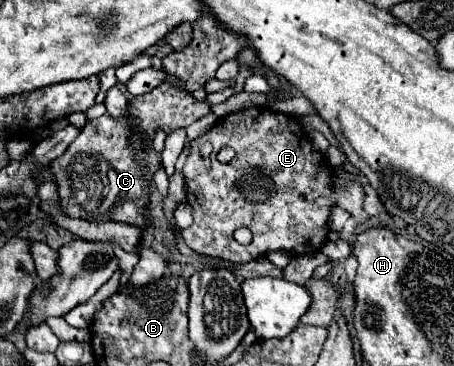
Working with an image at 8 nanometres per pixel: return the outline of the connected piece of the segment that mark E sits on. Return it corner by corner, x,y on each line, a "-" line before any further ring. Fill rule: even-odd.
250,107
250,109
244,109
244,111
230,113
230,115
222,117
222,119
218,119
218,121
212,125
212,129
208,129
204,135
196,137
196,139
192,141
192,149
190,149
190,155
188,155
186,165
184,165
184,179
186,179
186,189
188,189
186,201
188,201
188,205
192,207
192,217
194,217
194,223
192,223
188,229
182,231
182,237
184,237
186,245
188,245
190,249
198,251
198,253
204,253
204,255
210,255
210,257
218,257
218,259
228,259
228,261
234,261
234,263
248,263
248,261
254,261
254,259
258,259
260,255
264,255
266,251
284,251
284,253
288,253
288,255
292,255
292,257
318,253
320,247
326,243
326,237
328,237
328,217
330,217
332,207
342,207
344,211
348,211
348,213
356,219
356,225
360,225
360,223
364,223
364,221
368,219
366,211
362,209
362,205
364,205
364,195
366,195
364,189
362,189
362,185
360,185
358,181
348,181
348,183
344,183
344,185
336,185
336,183
334,183
332,169
330,169
330,165
326,163
326,157
324,157
322,153
318,153
318,151
312,147
310,135
300,127
298,117
294,117
294,115
284,115
284,113
274,113
274,111
264,109
264,107
-
222,147
232,147
232,149
236,151
236,155
234,155
232,161
220,163
220,161
216,159
216,155
218,155
218,151
220,151
-
238,227
248,227
248,229
252,231
254,241
252,241
250,245
240,245
240,243
232,237
232,233
234,233

